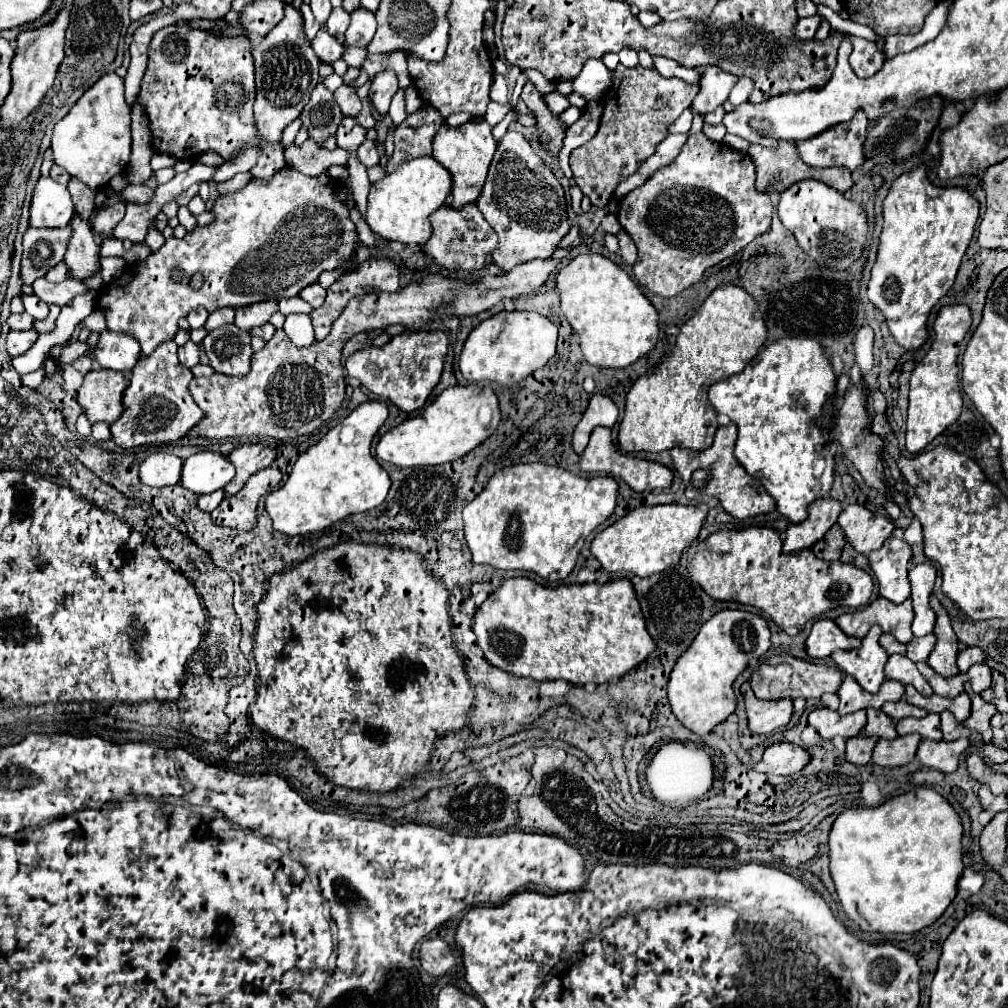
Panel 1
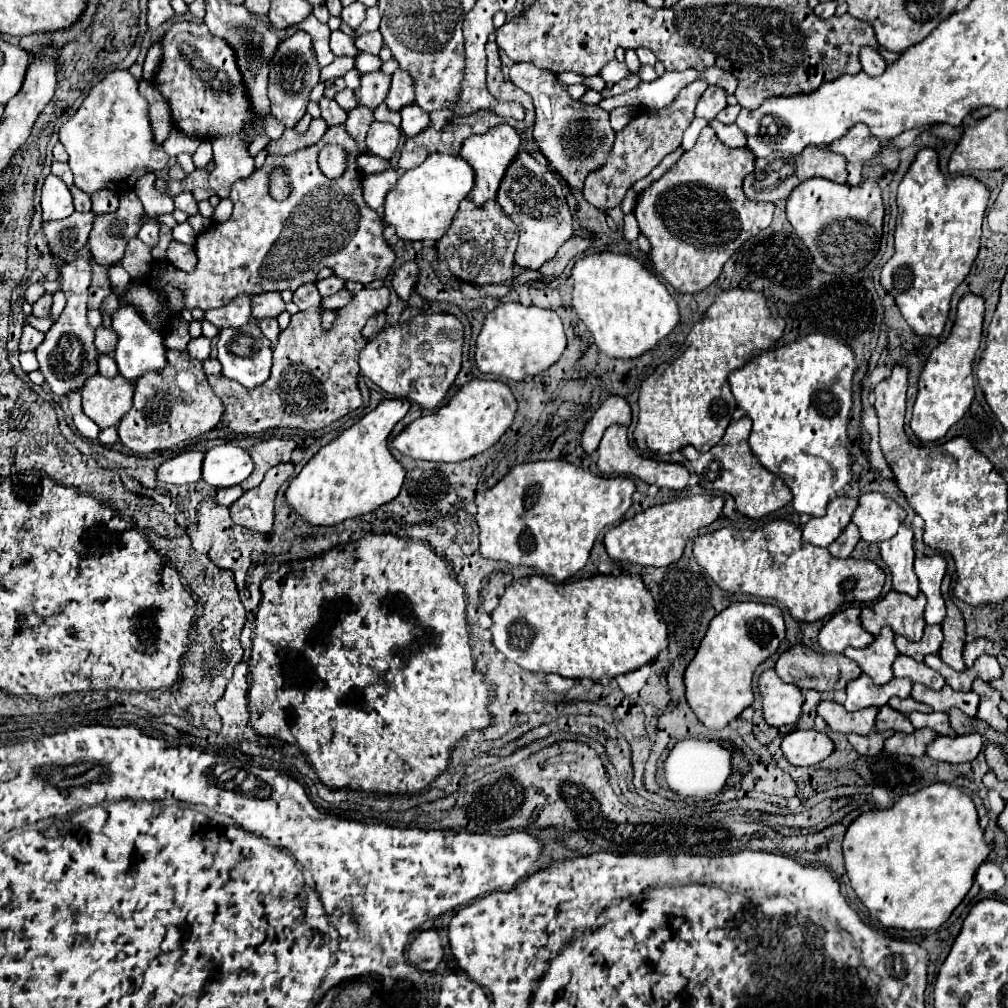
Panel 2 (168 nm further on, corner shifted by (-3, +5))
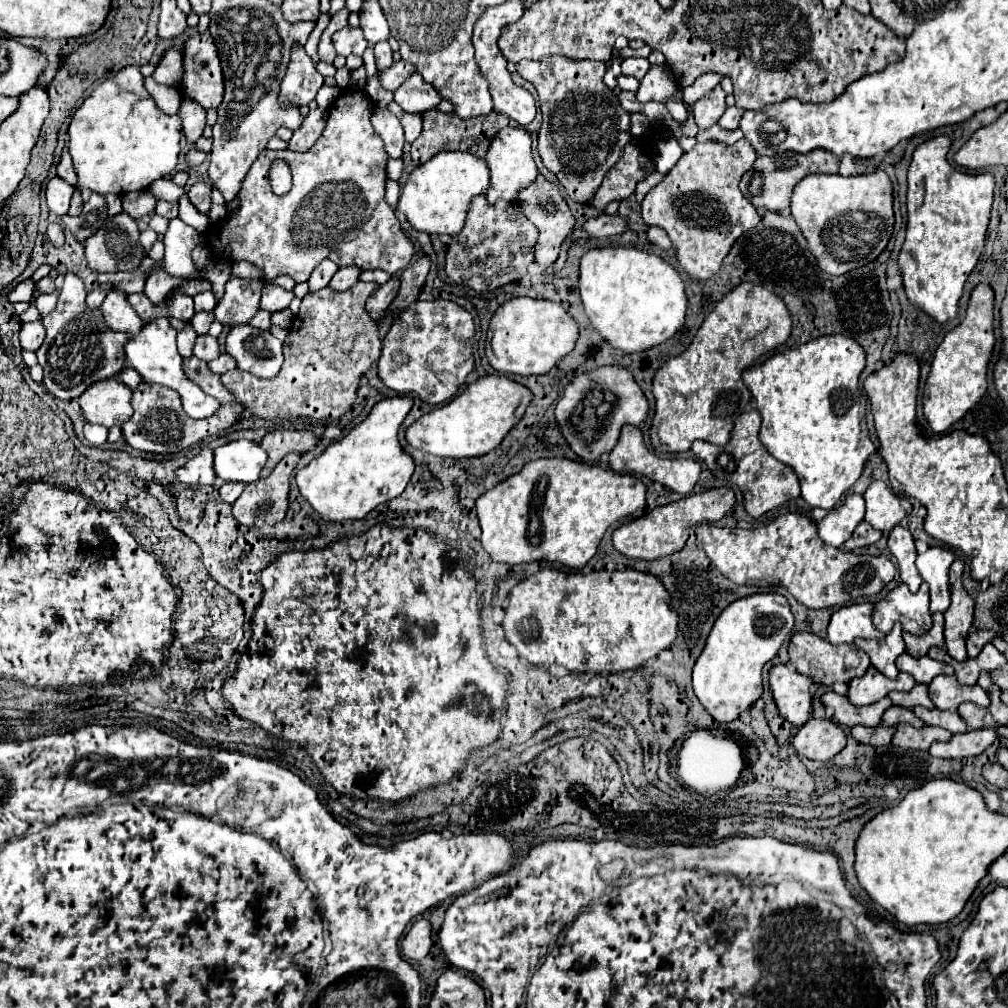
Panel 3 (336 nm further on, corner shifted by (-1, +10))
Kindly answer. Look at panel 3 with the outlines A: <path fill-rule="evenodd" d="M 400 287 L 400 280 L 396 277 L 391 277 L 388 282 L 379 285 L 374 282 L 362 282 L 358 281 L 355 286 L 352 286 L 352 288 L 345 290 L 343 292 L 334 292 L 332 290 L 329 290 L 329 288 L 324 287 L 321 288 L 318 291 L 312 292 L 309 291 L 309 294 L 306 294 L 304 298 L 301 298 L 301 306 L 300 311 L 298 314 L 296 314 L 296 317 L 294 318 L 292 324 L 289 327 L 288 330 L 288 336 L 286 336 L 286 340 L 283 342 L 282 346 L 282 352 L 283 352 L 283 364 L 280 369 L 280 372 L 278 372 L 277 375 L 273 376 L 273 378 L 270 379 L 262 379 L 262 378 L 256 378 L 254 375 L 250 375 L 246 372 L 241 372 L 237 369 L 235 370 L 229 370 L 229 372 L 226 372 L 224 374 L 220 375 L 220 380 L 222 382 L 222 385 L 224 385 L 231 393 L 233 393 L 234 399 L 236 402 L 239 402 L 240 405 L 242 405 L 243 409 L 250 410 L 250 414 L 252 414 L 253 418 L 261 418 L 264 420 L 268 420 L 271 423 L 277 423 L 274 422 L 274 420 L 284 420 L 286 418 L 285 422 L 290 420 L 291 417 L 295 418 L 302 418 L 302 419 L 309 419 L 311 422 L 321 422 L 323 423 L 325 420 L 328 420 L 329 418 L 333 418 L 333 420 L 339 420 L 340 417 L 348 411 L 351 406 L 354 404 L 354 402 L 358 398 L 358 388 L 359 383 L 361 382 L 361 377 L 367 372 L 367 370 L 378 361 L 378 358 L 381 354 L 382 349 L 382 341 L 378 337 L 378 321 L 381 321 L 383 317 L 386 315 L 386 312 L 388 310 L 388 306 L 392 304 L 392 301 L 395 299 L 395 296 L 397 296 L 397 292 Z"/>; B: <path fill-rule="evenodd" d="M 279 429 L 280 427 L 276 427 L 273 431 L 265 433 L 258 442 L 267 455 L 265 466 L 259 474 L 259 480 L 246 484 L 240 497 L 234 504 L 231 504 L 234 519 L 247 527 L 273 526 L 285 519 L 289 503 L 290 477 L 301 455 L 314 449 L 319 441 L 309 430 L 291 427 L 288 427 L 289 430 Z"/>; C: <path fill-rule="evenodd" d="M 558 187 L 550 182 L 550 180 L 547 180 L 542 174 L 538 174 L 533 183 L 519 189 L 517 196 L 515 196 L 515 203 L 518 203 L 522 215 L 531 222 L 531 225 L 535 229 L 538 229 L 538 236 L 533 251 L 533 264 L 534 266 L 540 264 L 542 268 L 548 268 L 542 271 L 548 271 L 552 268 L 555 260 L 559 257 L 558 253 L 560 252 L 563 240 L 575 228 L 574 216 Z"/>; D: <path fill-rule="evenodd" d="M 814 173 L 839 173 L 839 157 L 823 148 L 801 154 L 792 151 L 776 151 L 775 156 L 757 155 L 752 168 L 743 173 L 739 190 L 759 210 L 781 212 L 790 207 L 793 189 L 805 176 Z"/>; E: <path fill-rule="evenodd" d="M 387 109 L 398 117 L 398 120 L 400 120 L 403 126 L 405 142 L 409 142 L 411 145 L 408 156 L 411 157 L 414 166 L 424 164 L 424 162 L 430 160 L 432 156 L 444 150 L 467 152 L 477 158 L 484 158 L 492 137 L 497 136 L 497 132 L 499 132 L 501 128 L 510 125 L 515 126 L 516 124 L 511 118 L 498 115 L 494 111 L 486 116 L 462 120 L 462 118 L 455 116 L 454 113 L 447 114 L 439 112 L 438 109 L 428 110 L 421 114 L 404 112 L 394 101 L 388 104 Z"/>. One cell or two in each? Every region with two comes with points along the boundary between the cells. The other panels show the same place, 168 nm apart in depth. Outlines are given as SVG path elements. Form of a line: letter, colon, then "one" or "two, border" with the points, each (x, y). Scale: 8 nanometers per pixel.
A: two, border (379, 285), (367, 298), (364, 305), (366, 313), (377, 322)
B: two, border (301, 454), (295, 451), (288, 453), (267, 476), (259, 479)
C: one
D: one
E: two, border (420, 114), (422, 127), (419, 134), (411, 142), (411, 145)

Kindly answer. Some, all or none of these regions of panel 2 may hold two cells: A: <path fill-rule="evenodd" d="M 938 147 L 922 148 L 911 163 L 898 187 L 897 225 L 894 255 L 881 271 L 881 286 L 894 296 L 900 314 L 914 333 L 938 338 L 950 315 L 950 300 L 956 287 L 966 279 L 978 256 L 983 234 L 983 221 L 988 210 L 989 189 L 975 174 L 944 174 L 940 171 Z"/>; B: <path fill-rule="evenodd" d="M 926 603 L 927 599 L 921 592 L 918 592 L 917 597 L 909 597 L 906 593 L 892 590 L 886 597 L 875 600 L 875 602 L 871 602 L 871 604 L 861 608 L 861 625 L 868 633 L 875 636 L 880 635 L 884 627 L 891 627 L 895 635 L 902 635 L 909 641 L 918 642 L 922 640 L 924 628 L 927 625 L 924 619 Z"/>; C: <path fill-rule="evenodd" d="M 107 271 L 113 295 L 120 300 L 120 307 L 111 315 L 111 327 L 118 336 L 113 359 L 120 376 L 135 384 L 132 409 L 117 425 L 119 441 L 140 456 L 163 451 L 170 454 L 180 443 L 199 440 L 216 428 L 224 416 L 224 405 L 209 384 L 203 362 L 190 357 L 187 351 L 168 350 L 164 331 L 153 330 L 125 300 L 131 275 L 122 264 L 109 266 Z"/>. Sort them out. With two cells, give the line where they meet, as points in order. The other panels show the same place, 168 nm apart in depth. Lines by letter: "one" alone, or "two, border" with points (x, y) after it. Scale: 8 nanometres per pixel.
A: one
B: one
C: two, border (169, 350), (166, 353), (167, 362), (158, 372), (148, 371), (135, 383)

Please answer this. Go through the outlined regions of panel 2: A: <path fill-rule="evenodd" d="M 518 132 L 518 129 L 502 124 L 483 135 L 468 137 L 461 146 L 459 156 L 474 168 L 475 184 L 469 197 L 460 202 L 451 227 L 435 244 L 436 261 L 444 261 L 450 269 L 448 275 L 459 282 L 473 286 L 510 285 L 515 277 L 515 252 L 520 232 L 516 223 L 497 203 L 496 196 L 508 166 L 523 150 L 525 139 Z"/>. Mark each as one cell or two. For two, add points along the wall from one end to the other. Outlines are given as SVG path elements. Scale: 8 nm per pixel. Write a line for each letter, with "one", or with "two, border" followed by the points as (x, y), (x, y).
A: two, border (467, 198), (477, 205), (481, 205), (487, 200), (495, 200)

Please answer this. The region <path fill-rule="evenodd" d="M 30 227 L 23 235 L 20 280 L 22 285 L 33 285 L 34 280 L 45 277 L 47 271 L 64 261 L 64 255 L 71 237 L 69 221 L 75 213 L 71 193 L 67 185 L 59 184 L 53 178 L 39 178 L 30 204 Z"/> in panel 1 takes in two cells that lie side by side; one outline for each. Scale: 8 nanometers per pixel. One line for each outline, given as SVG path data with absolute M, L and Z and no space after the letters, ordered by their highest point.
M39 178L30 204L29 224L32 228L65 228L75 213L67 185L53 178Z
M71 227L32 228L23 235L20 280L22 285L33 285L34 280L45 277L47 271L64 261L71 237Z

